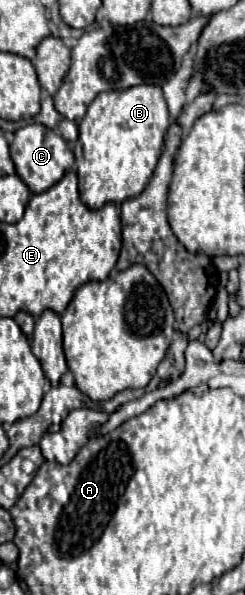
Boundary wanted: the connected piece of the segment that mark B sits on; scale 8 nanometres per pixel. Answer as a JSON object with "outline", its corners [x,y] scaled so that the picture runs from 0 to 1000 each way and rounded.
{"outline":[[[571,141],[506,155],[400,158],[359,178],[302,249],[318,319],[343,346],[400,353],[441,339],[490,343],[555,333],[629,292],[686,212],[694,195],[653,145]]]}

